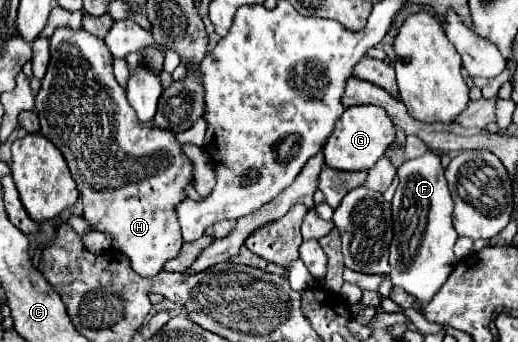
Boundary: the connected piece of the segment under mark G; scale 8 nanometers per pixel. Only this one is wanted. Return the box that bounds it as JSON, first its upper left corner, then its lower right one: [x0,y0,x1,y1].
[324,106,396,170]

